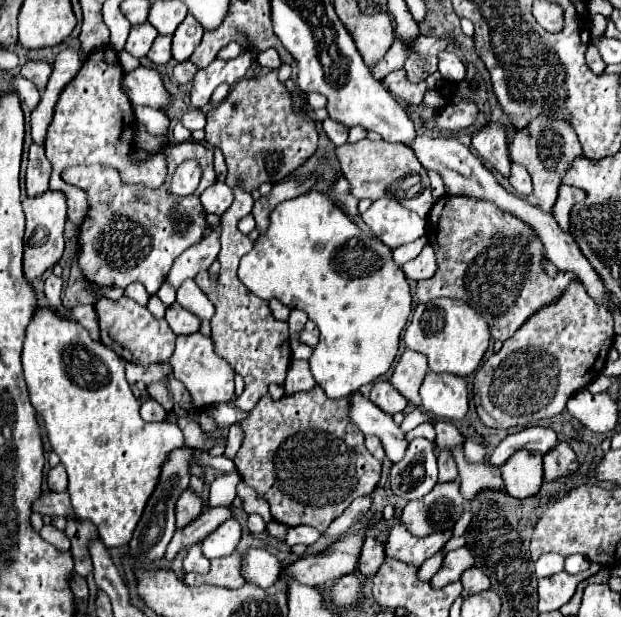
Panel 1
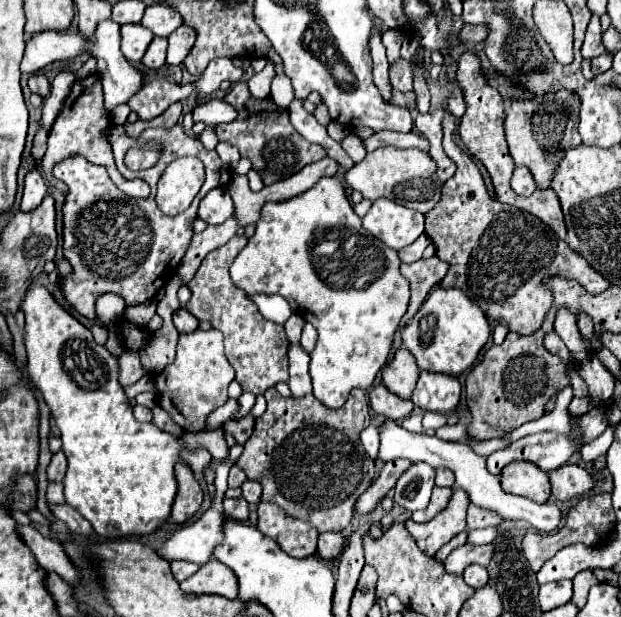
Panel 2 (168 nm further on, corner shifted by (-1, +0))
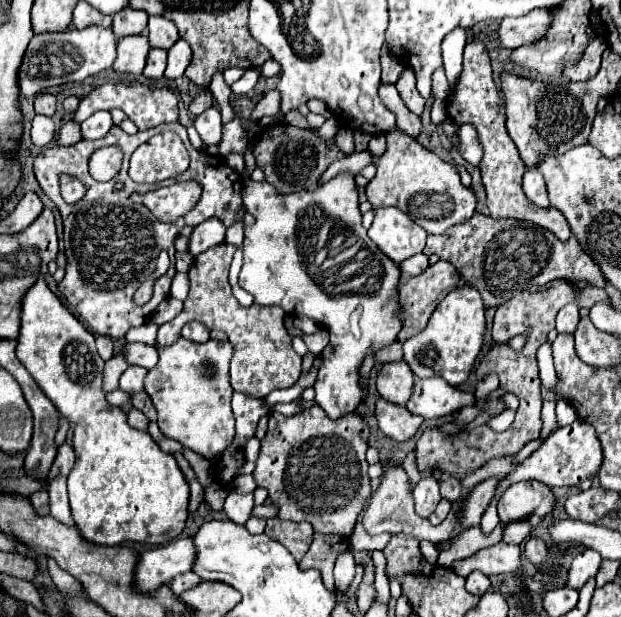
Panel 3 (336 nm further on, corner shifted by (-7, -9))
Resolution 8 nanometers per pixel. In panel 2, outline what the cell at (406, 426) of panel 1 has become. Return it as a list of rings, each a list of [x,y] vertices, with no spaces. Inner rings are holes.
[[[426,412],[424,420],[422,420],[426,430],[436,430],[440,426],[446,424],[446,414],[436,414],[436,412]]]

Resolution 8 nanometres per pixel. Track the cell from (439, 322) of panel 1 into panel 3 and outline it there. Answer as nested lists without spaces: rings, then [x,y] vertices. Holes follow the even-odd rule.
[[[462,285],[450,291],[448,297],[436,307],[434,315],[430,317],[428,325],[414,337],[404,343],[404,361],[410,365],[416,377],[442,377],[450,385],[462,385],[472,367],[476,357],[482,351],[486,333],[486,317],[484,317],[484,303],[474,287]]]

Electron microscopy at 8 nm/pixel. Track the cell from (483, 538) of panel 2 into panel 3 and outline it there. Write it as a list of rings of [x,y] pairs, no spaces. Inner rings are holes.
[[[514,521],[514,523],[508,523],[504,527],[504,537],[502,537],[502,543],[516,543],[520,545],[524,541],[524,537],[530,533],[530,525],[528,523],[520,523],[520,521]]]

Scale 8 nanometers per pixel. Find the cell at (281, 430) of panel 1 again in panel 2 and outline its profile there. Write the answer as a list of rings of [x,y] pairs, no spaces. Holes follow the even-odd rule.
[[[268,388],[264,396],[268,400],[268,410],[256,418],[254,432],[248,438],[242,456],[236,460],[236,466],[242,468],[250,480],[262,484],[262,502],[278,504],[288,516],[310,522],[320,534],[344,530],[352,520],[358,496],[374,480],[374,460],[368,458],[360,446],[360,432],[370,424],[370,408],[364,392],[360,388],[352,390],[346,404],[336,410],[320,404],[314,394],[306,394],[304,398],[282,398],[274,388]]]

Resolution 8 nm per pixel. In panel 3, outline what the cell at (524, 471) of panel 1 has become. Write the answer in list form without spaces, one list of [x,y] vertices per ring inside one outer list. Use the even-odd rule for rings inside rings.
[[[522,481],[510,485],[500,503],[498,503],[498,515],[500,521],[520,521],[530,515],[546,517],[554,511],[554,493],[550,487],[538,481]]]

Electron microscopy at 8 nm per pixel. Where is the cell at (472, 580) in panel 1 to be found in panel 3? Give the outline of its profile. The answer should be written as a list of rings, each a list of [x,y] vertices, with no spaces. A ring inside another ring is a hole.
[[[474,571],[474,573],[470,573],[470,575],[466,577],[466,591],[470,591],[472,595],[482,597],[488,589],[490,589],[490,579],[488,579],[486,575]]]

